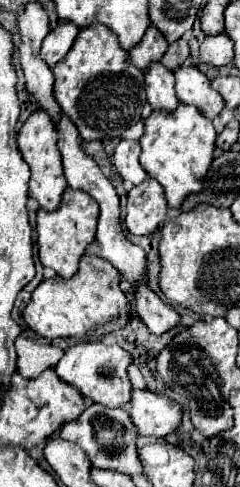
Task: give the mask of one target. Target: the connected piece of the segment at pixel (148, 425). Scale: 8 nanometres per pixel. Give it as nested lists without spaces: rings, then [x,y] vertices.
[[[132,388],[130,418],[142,436],[166,438],[180,426],[182,408],[162,394]]]

